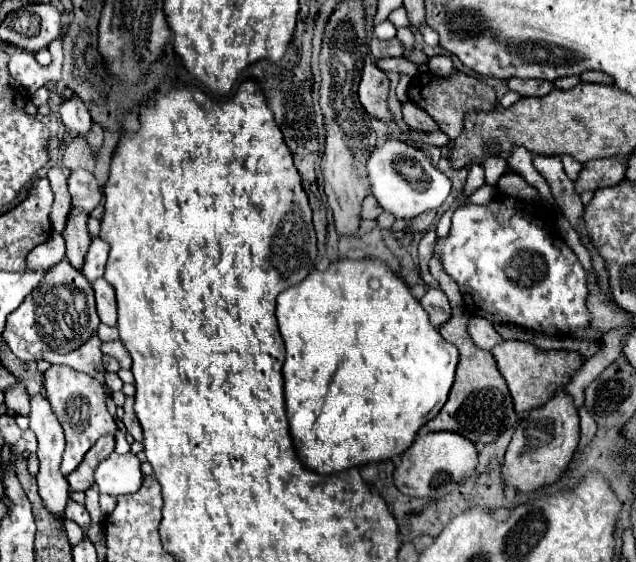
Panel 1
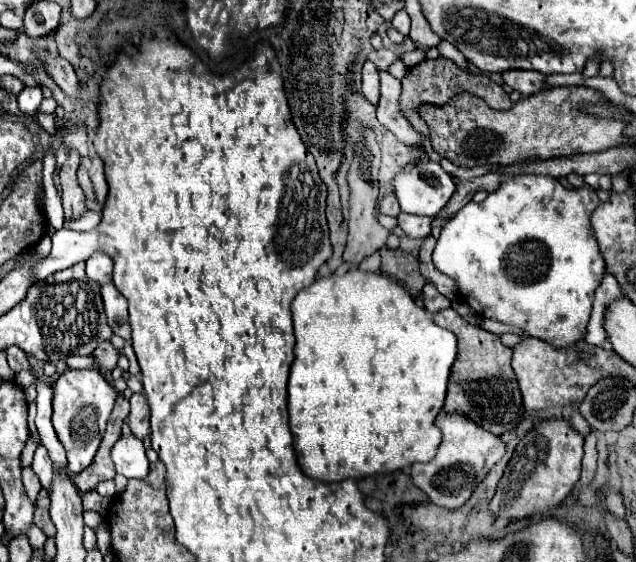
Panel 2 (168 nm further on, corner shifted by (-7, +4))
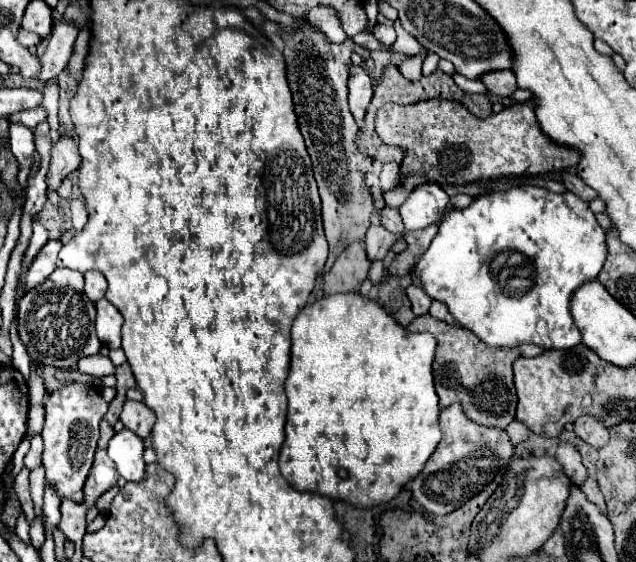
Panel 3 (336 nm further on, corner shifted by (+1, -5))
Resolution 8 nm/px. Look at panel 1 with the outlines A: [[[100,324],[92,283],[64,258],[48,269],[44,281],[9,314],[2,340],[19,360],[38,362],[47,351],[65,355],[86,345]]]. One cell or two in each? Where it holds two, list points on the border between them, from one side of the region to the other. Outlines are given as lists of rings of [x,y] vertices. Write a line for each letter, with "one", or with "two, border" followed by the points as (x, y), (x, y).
A: one

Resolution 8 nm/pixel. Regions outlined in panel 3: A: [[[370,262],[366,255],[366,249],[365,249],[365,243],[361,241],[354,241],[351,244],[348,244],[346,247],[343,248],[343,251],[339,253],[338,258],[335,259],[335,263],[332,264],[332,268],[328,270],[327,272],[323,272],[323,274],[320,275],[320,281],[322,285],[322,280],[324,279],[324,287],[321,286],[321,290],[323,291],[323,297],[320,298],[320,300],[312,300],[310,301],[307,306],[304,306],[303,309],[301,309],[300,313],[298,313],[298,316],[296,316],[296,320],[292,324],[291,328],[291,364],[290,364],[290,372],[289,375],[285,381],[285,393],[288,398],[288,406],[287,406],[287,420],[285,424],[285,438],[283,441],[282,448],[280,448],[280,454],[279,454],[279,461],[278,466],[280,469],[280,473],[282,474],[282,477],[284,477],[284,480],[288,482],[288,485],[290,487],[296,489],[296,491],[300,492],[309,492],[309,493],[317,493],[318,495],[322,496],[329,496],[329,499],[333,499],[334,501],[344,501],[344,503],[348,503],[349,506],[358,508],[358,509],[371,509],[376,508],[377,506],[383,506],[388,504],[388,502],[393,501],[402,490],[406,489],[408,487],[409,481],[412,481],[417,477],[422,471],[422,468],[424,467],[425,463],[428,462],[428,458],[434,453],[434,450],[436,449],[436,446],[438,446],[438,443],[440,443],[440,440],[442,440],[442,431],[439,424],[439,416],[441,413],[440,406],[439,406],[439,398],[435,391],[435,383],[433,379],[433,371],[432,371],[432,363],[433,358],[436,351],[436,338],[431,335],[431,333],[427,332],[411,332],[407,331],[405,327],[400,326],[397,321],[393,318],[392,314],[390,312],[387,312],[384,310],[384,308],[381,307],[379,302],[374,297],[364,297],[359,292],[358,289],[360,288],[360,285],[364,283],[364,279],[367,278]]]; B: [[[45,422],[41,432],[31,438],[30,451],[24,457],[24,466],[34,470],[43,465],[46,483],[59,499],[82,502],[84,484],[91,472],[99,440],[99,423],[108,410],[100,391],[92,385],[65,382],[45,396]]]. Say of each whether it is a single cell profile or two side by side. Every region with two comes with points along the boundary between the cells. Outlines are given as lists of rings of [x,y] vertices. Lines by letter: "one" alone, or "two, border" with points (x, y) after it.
A: two, border (357, 292), (340, 292), (324, 296)
B: two, border (41, 432), (40, 436), (43, 442), (40, 455), (41, 464)

